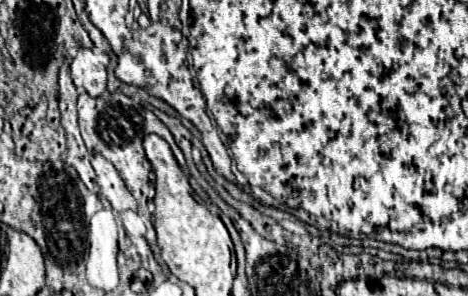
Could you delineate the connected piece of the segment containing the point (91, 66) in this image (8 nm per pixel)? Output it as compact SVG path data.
M79 49L71 61L71 79L75 87L85 89L91 97L101 97L107 89L109 55L99 49Z

